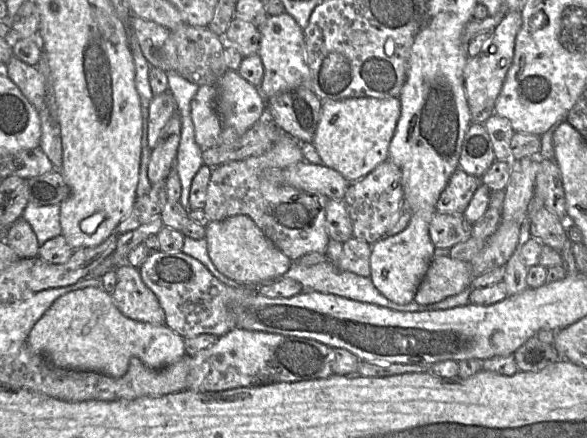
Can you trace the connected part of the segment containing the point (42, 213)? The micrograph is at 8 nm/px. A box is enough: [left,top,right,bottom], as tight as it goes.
[21,205,61,246]

